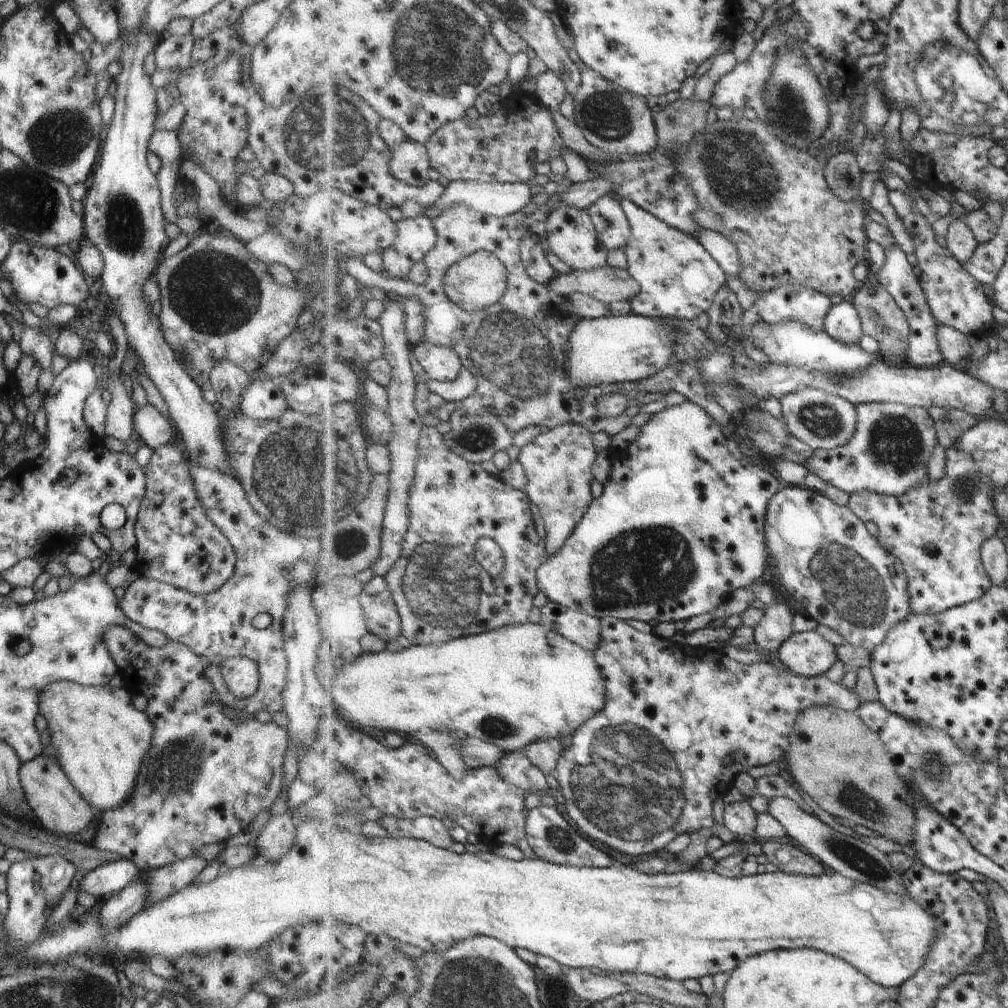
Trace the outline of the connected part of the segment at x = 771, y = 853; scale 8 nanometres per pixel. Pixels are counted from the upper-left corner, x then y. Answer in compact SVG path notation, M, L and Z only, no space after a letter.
M775 841L762 842L761 846L767 862L774 865L778 872L803 876L821 876L830 872L814 855L805 854L795 846Z

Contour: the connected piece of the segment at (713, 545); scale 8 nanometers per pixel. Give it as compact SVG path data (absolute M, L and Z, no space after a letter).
M685 401L679 406L669 406L664 408L663 412L658 413L653 417L652 420L649 421L647 425L645 425L644 430L642 431L640 438L635 440L633 444L628 444L626 449L619 449L618 458L613 460L613 472L611 472L611 478L609 478L609 482L604 485L603 494L594 500L591 503L590 509L587 510L587 515L582 519L582 522L579 522L577 528L575 528L574 534L571 534L571 537L567 540L566 546L561 548L553 558L548 558L548 562L543 564L538 571L538 582L539 582L539 591L543 592L550 601L553 603L561 604L567 608L571 608L575 611L586 611L587 614L591 614L591 616L595 616L600 620L605 617L616 617L622 619L623 621L627 619L635 619L639 621L647 622L657 622L657 623L674 623L682 621L689 621L691 618L695 616L702 616L703 614L711 613L715 611L716 608L719 608L735 590L739 590L739 588L747 588L747 586L751 586L753 582L762 581L761 576L765 574L765 570L767 570L767 566L769 566L769 555L770 552L767 548L767 538L765 536L765 526L766 526L766 517L767 517L767 508L770 506L770 501L773 499L775 494L778 494L784 487L785 484L773 474L769 474L767 472L767 468L758 465L755 462L752 462L746 466L743 466L737 458L733 454L731 454L729 448L727 448L727 438L723 436L721 433L721 428L715 420L711 420L711 416L701 408L701 406L697 406L697 404L693 404L693 402Z

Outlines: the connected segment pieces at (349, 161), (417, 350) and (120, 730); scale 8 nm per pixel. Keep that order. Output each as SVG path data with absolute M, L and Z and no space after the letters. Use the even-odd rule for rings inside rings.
M315 86L305 96L317 98L307 98L299 106L283 104L271 108L261 102L257 92L251 100L249 90L245 102L245 114L249 118L246 146L253 151L265 173L283 176L293 184L294 195L307 197L323 188L339 188L341 192L387 212L390 208L400 209L407 200L428 208L445 194L446 188L441 182L430 180L425 187L417 188L395 178L391 171L392 150L379 136L382 116L363 98L339 86ZM321 94L339 94L341 98ZM285 114L289 114L287 120Z
M423 340L421 345L414 346L413 355L424 369L426 378L437 381L455 381L463 370L462 359L455 350Z
M59 680L59 682L51 682L51 684L47 684L41 692L39 692L39 707L40 714L43 716L45 721L47 721L47 728L49 729L50 734L50 744L52 745L54 750L57 750L57 760L56 763L58 766L61 766L61 771L64 774L67 774L67 778L69 778L69 782L75 791L83 798L84 802L97 808L100 812L105 810L111 810L111 808L115 808L115 806L119 806L125 798L131 798L131 796L127 796L127 794L131 794L133 792L133 788L135 788L135 780L137 780L137 774L139 774L139 766L141 766L141 762L143 762L143 758L147 754L147 750L149 750L149 746L151 746L151 740L153 740L153 724L149 721L147 714L144 711L139 711L134 708L132 704L133 696L127 689L123 686L117 688L115 686L81 686L79 684L75 684L75 682L69 682L67 680Z

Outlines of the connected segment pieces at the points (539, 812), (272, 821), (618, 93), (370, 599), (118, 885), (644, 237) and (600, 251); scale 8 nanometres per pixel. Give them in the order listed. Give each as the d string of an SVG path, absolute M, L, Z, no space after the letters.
M540 806L529 811L526 832L528 844L539 859L577 868L605 868L615 867L618 864L607 852L603 852L593 842L589 842L577 827L571 826L561 812L554 807Z
M286 811L271 816L259 835L253 839L259 850L259 859L275 862L285 856L295 838L295 825L291 821L290 812Z
M591 69L582 74L581 88L574 95L572 119L593 147L606 154L651 155L658 146L658 130L652 114L648 98L617 88L617 84Z
M378 575L366 576L363 593L358 597L368 619L369 633L373 632L387 641L402 636L402 619L394 602L395 597L389 579Z
M120 857L87 871L76 891L85 892L95 898L103 894L117 893L134 880L139 872L139 868L131 860Z
M620 199L623 211L626 212L633 238L624 250L628 260L627 271L634 280L641 286L639 295L630 302L632 313L642 315L647 318L679 318L679 320L689 320L696 322L701 314L705 314L713 306L713 298L717 296L719 290L723 290L728 285L728 276L725 270L717 263L717 260L705 250L703 244L695 240L693 236L671 228L670 224L659 220L647 210L643 210L636 203L628 199Z
M562 204L549 214L546 223L547 238L543 242L549 250L573 270L595 270L607 268L607 248L598 238L591 216L585 210L577 210Z

